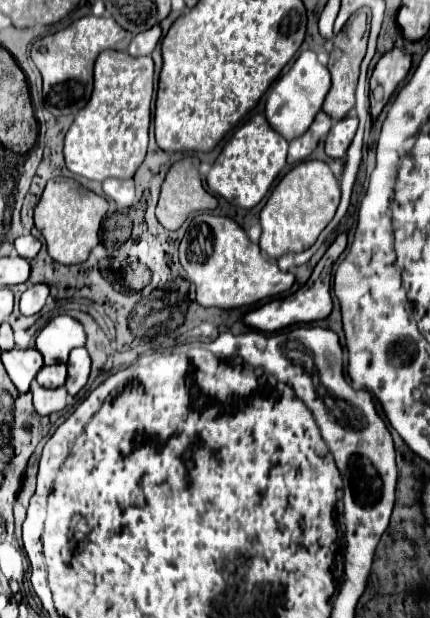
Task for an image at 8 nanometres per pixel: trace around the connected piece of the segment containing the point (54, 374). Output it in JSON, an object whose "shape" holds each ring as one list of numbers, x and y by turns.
{"shape":[[56,363,56,365,50,365,50,367,42,367,36,379,42,387,50,387,50,389,62,387,64,381,66,381,66,365]]}

